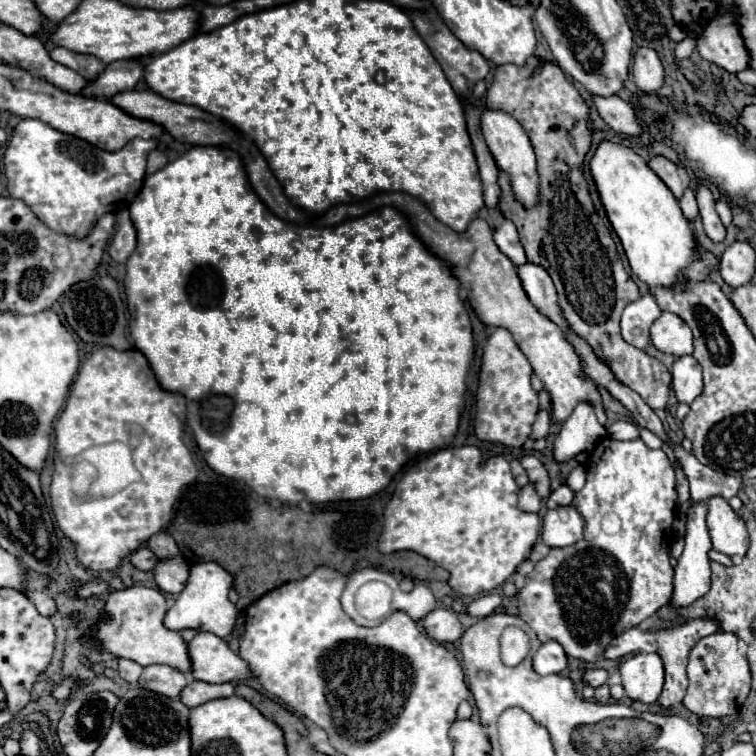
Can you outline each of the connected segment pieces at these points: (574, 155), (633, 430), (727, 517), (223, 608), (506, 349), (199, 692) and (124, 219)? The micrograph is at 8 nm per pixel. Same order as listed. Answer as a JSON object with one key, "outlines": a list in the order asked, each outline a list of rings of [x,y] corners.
{"outlines":[[[[551,61],[543,63],[543,67],[529,77],[525,77],[525,65],[501,65],[495,69],[491,85],[485,97],[487,109],[505,111],[521,123],[531,139],[541,175],[539,205],[525,209],[513,197],[509,175],[501,173],[497,181],[501,187],[497,211],[515,223],[527,261],[541,265],[553,279],[559,305],[571,329],[593,347],[595,355],[611,367],[621,383],[637,391],[651,409],[663,409],[669,399],[671,373],[659,359],[641,353],[641,349],[633,349],[633,345],[621,337],[621,311],[639,297],[639,289],[625,271],[615,241],[589,199],[587,183],[581,173],[589,145],[571,145],[569,131],[573,125],[579,121],[587,123],[589,109],[585,101],[565,73]]],[[[625,419],[625,421],[615,421],[613,425],[607,427],[607,431],[609,431],[609,435],[611,435],[613,439],[621,439],[621,441],[639,437],[639,429],[635,427],[635,423],[631,423],[631,421],[627,421],[627,419]]],[[[713,497],[707,501],[707,527],[713,541],[713,549],[725,555],[745,555],[749,547],[749,535],[745,529],[745,521],[731,509],[729,501],[721,501],[721,497]]],[[[217,563],[193,565],[185,589],[177,595],[173,607],[167,611],[163,625],[173,631],[197,629],[197,631],[209,631],[217,637],[229,635],[233,631],[239,613],[237,608],[231,608],[231,601],[227,599],[231,583],[233,583],[233,577]]],[[[497,327],[483,349],[483,365],[479,375],[479,391],[477,391],[477,421],[475,435],[481,441],[503,443],[507,447],[523,447],[527,437],[531,435],[531,425],[539,411],[537,393],[531,387],[531,365],[527,357],[521,353],[517,343],[513,341],[507,329]]],[[[193,681],[191,685],[187,685],[179,699],[189,707],[197,707],[203,705],[211,699],[219,699],[219,697],[229,697],[233,695],[233,683],[221,683],[221,685],[213,685],[213,683],[205,683],[205,681]]],[[[119,211],[117,213],[117,231],[109,245],[109,255],[113,257],[113,261],[125,263],[129,259],[129,255],[133,253],[135,245],[137,245],[137,231],[133,227],[133,221],[129,219],[127,211]]]]}

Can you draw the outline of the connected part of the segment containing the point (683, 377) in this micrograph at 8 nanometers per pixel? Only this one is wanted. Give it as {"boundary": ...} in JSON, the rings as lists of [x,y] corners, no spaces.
{"boundary":[[[683,355],[673,363],[673,391],[679,403],[691,403],[703,389],[701,365],[693,355]]]}

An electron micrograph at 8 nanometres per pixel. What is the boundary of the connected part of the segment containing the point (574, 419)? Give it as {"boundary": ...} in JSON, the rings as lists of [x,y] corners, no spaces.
{"boundary":[[[579,403],[573,413],[563,423],[553,451],[557,461],[569,461],[579,451],[591,451],[601,437],[605,437],[605,427],[597,421],[595,409],[589,403]]]}

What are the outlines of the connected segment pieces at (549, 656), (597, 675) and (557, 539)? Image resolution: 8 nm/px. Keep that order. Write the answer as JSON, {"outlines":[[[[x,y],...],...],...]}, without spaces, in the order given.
{"outlines":[[[[545,641],[533,657],[533,669],[539,675],[553,675],[553,673],[565,671],[567,669],[567,655],[561,649],[561,645],[557,641]]],[[[589,669],[589,671],[585,671],[583,681],[591,687],[599,687],[607,681],[607,671],[605,669]]],[[[561,507],[547,511],[543,517],[541,539],[549,547],[567,547],[575,545],[583,537],[583,517],[575,507]]]]}

